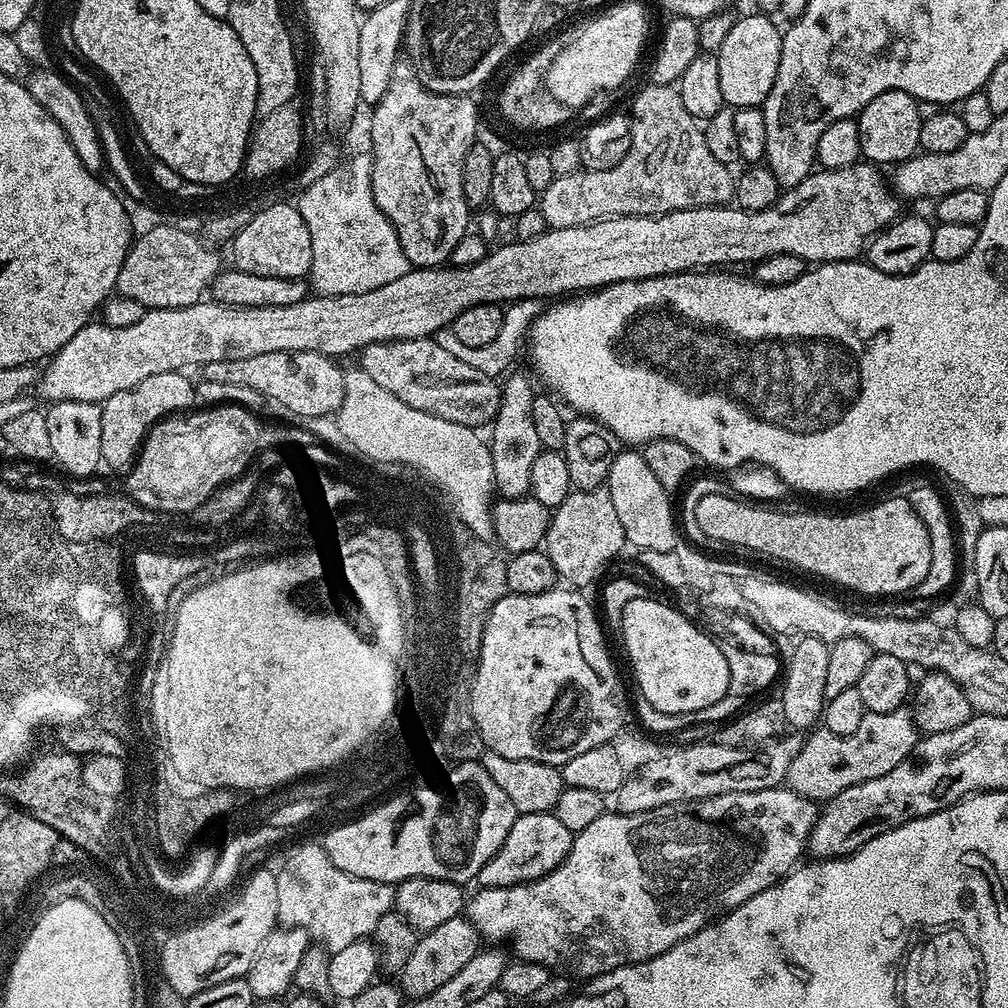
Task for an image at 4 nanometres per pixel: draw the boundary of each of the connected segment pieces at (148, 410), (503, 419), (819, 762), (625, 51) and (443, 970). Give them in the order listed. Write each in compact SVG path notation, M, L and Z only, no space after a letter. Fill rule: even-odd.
M183 371L153 374L150 378L142 378L138 386L130 386L130 390L118 390L118 394L104 401L100 458L105 469L108 467L112 472L127 473L136 463L136 454L149 430L161 420L183 413L196 404L196 384L188 376L191 375Z
M515 372L509 373L501 383L499 409L492 421L492 436L489 435L488 438L494 465L493 487L503 499L516 499L531 491L531 467L534 466L537 454L542 451L538 442L538 430L535 429L534 417L531 415L533 398L536 395L536 390L532 388L533 381L530 376L528 378Z
M907 707L889 712L865 711L858 730L849 736L839 736L829 728L817 727L803 737L802 750L798 750L794 762L790 762L787 787L807 800L830 801L842 794L842 790L858 786L858 782L870 782L870 778L882 778L882 774L894 770L894 766L912 754L921 739L915 715Z
M616 2L611 7L613 16L592 24L572 48L568 48L560 60L555 61L551 87L560 100L570 104L579 104L582 100L591 103L599 92L608 92L618 87L635 70L640 60L640 51L644 48L644 39L648 36L648 16L640 4Z
M459 916L442 923L441 926L436 926L434 930L423 933L417 939L405 966L401 968L398 974L401 991L409 999L433 993L438 986L448 982L458 970L462 970L479 949L479 932L465 917Z

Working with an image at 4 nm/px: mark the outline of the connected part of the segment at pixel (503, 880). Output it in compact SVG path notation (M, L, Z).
M555 811L517 815L514 826L510 826L510 834L506 834L506 842L502 842L498 854L482 866L475 883L480 888L497 888L542 878L567 858L573 835L566 826L562 826L562 822L558 822Z

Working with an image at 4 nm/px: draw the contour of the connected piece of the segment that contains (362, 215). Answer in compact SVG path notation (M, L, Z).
M367 151L360 152L357 156L350 157L348 165L344 166L345 164L337 167L299 193L298 207L302 222L306 222L306 230L310 230L312 243L310 288L318 296L366 294L366 290L378 290L378 286L386 286L386 282L394 282L394 278L402 278L402 274L410 271L402 242L398 240L390 218L386 218L378 202L374 202L371 155Z

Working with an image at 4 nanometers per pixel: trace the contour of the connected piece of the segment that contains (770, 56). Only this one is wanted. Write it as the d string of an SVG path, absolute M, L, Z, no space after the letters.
M763 14L740 16L730 34L722 41L718 58L718 82L722 86L722 98L729 109L758 108L770 94L776 81L782 58L781 29L776 29L775 19Z

